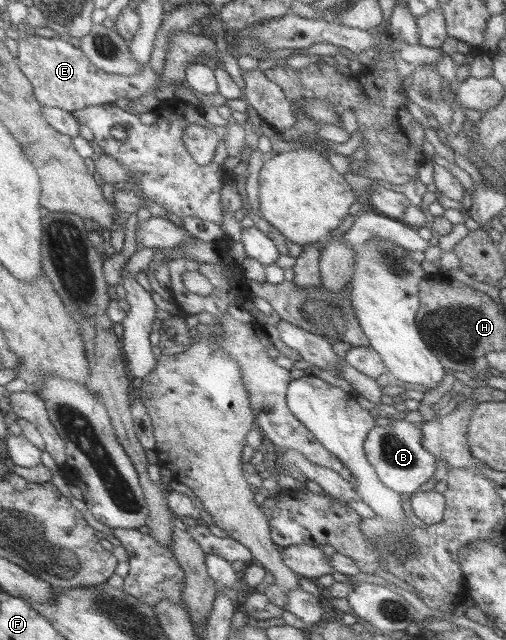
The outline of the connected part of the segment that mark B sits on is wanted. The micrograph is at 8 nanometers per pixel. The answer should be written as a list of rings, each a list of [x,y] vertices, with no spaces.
[[[394,417],[386,426],[375,425],[366,435],[363,444],[369,463],[375,468],[378,478],[388,488],[400,494],[414,494],[436,472],[436,457],[423,447],[422,422],[409,418]]]

